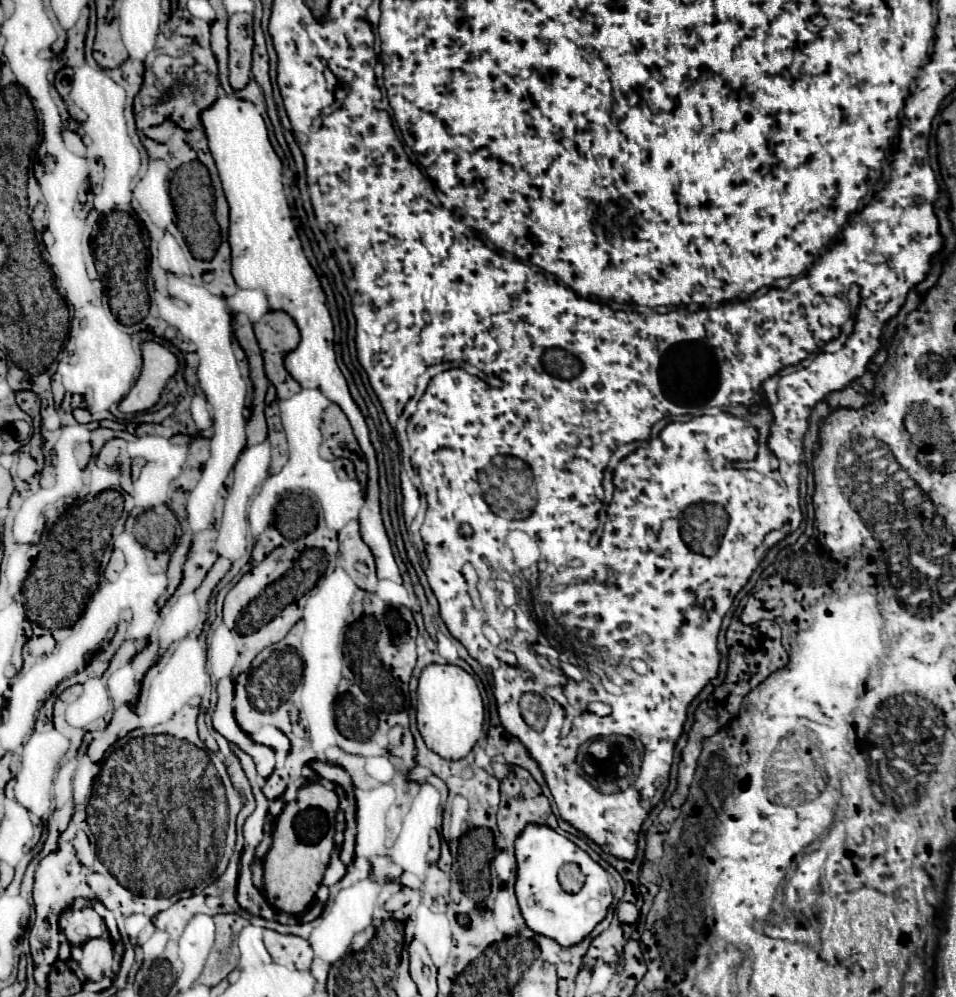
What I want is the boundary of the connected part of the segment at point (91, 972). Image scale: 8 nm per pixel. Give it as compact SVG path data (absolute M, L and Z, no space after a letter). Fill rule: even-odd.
M91 938L83 942L83 958L79 966L83 968L85 976L91 980L101 980L113 974L113 946L109 940Z

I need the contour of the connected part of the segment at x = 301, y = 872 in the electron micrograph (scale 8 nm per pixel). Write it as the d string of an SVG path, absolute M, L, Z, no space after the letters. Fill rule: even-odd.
M319 782L303 786L299 790L299 798L295 802L285 804L275 824L273 846L263 862L263 888L273 908L287 914L301 914L315 900L315 892L321 884L321 878L329 864L329 856L335 848L333 836L337 808L337 794L321 786Z

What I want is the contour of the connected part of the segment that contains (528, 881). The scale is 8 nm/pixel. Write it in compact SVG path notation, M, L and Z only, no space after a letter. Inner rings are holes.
M529 824L521 836L515 840L515 858L517 858L517 882L515 894L519 900L519 908L525 924L541 936L555 940L559 946L575 946L607 916L613 894L609 884L609 874L589 858L581 848L577 848L571 840L557 834L547 826ZM575 862L581 866L585 874L585 884L579 894L567 894L557 882L557 872L563 864Z

